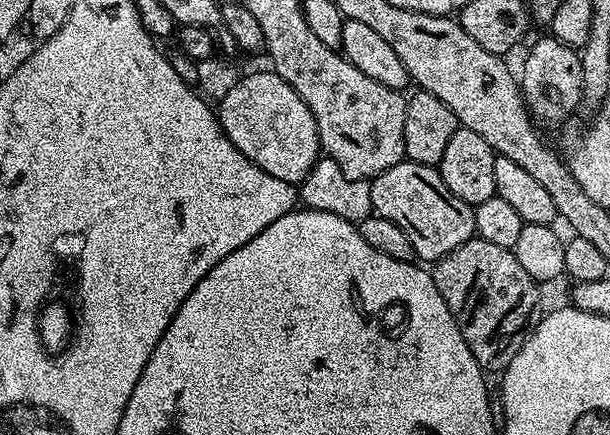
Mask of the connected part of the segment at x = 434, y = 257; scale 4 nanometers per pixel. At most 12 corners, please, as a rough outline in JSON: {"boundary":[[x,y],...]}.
{"boundary":[[437,167],[373,177],[373,215],[436,262],[475,235],[474,208]]}

